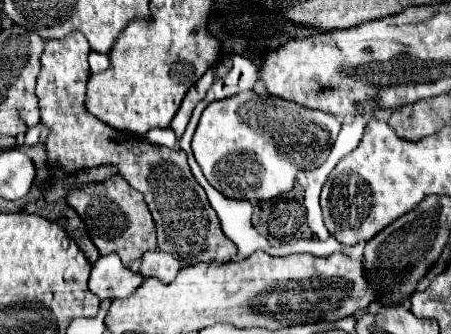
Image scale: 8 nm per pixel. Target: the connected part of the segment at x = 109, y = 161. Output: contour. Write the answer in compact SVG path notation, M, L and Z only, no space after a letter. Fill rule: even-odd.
M72 33L64 39L52 39L46 41L44 53L40 57L42 69L36 83L36 97L40 105L40 117L42 125L50 129L46 139L46 153L48 153L48 165L52 169L64 169L64 173L76 173L80 169L90 167L102 167L112 165L120 171L120 175L144 195L144 201L154 217L156 231L158 231L158 249L174 255L182 265L194 265L194 263L226 263L236 257L236 245L222 233L220 219L216 211L210 207L210 201L206 199L206 193L200 183L194 181L194 175L188 167L186 153L182 149L168 149L160 145L148 143L144 137L136 137L134 133L124 133L118 129L112 129L110 125L102 123L98 117L88 113L84 105L86 97L86 83L90 77L88 67L88 55L90 45L82 33Z

